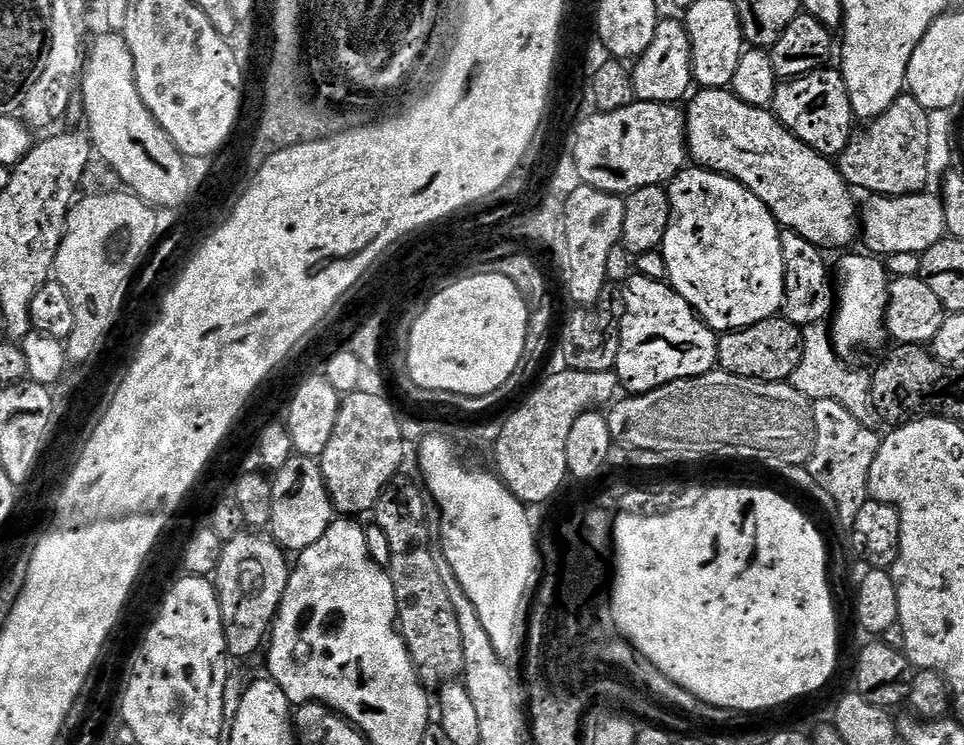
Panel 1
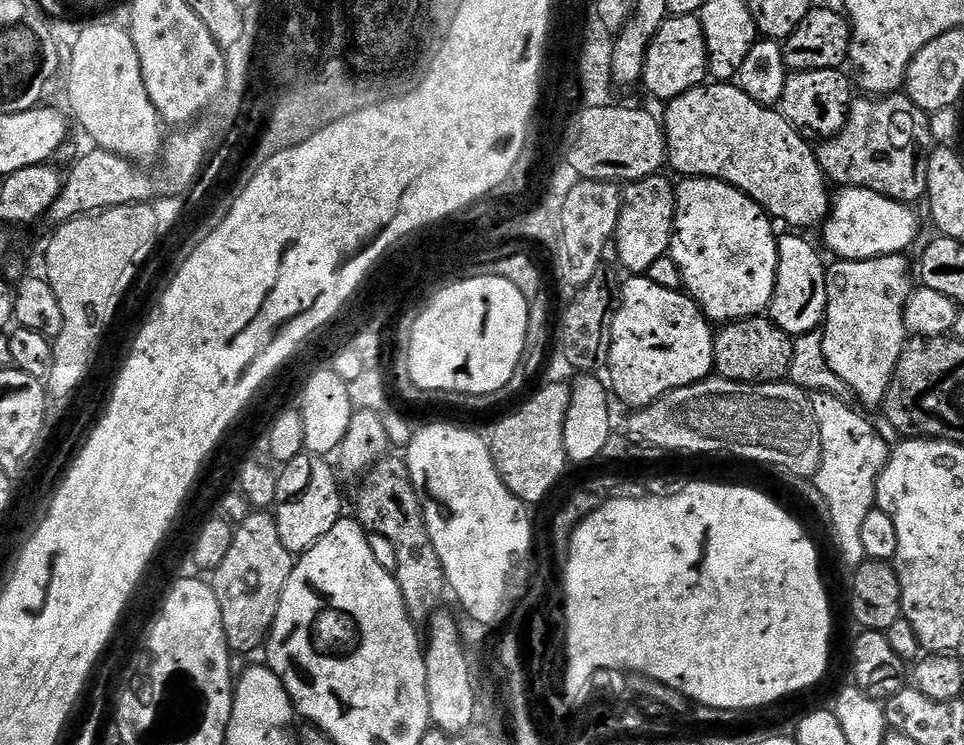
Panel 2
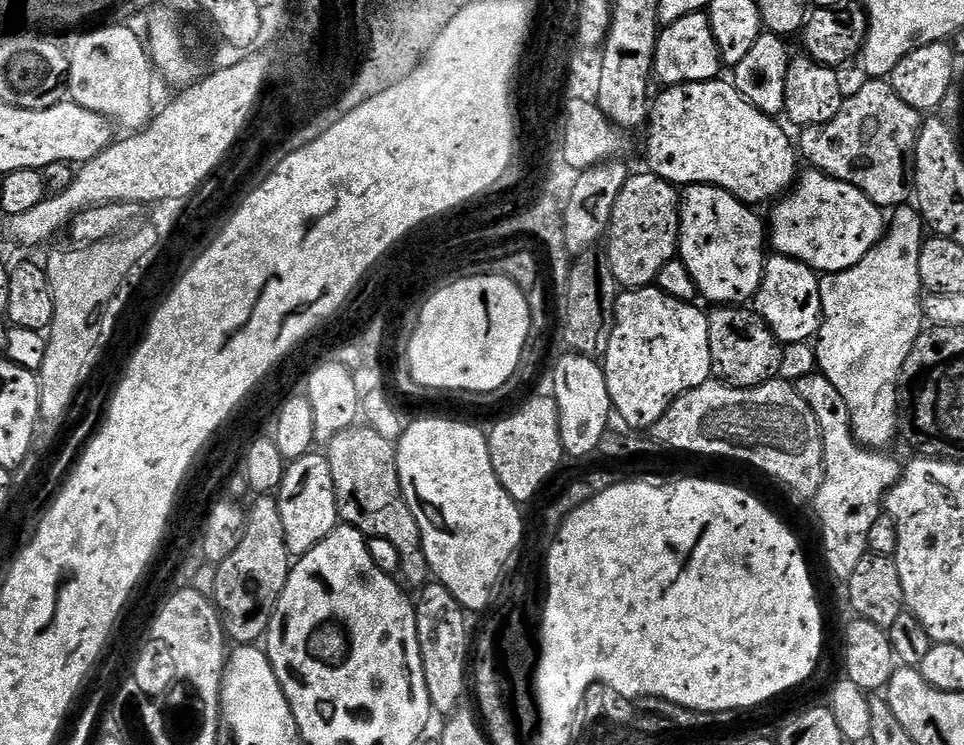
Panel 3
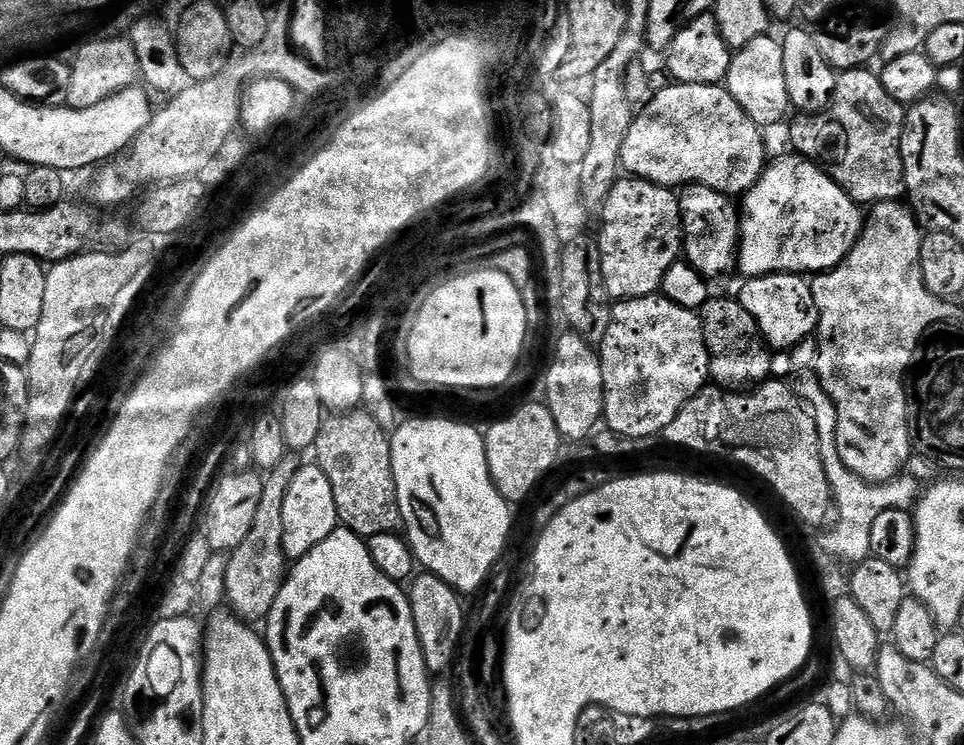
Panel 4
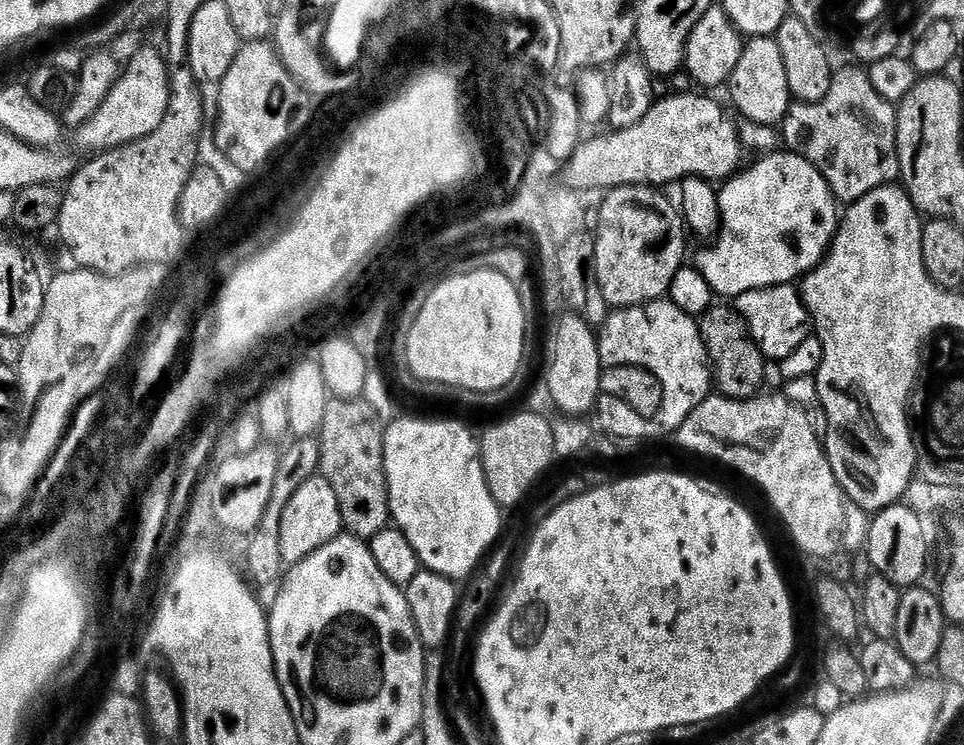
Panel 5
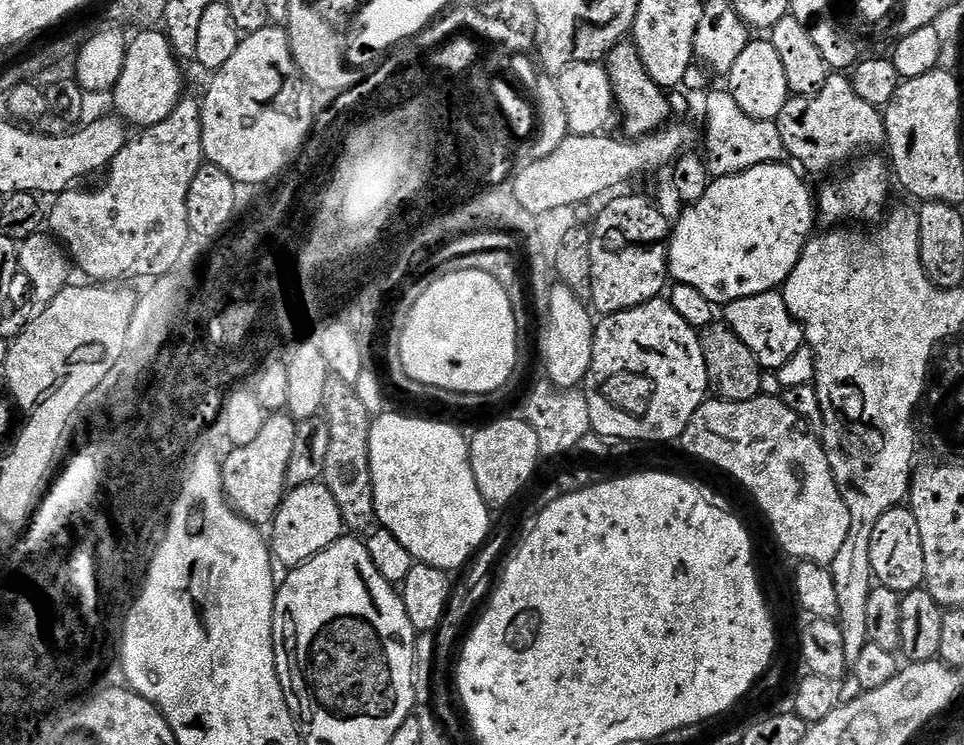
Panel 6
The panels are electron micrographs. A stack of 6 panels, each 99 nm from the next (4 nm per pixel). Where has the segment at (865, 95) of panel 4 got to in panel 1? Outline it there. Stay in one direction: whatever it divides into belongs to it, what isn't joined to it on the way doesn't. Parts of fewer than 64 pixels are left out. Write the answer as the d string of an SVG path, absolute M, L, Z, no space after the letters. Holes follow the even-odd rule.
M902 94L877 120L867 125L865 132L857 131L846 150L838 157L838 167L842 178L853 190L868 192L878 196L912 196L925 191L927 186L926 158L929 157L930 122L929 112L912 96Z

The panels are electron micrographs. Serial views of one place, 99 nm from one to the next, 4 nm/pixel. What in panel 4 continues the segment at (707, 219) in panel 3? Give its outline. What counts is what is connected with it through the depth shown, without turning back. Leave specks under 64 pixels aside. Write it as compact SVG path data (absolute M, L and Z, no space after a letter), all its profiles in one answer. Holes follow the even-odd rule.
M705 184L687 185L679 193L680 213L684 223L683 255L703 276L724 276L738 264L740 246L740 214L733 197L710 190Z

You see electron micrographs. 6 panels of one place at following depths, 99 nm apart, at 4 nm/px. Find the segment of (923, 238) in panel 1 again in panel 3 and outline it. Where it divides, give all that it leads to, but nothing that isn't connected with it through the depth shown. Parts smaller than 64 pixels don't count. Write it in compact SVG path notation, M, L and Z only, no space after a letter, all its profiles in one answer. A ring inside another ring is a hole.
M815 170L801 171L798 179L783 196L771 205L772 224L770 220L770 248L773 253L789 256L806 266L810 266L818 274L850 270L850 266L858 266L866 254L884 237L886 231L886 212L870 202L862 190L850 186L841 180L835 180L824 172Z

